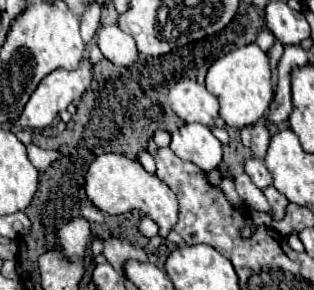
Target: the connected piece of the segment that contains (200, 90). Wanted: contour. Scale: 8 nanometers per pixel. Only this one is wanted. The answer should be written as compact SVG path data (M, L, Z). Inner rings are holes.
M183 78L169 90L169 104L177 116L185 122L199 122L205 126L213 126L219 116L217 98L197 80Z

